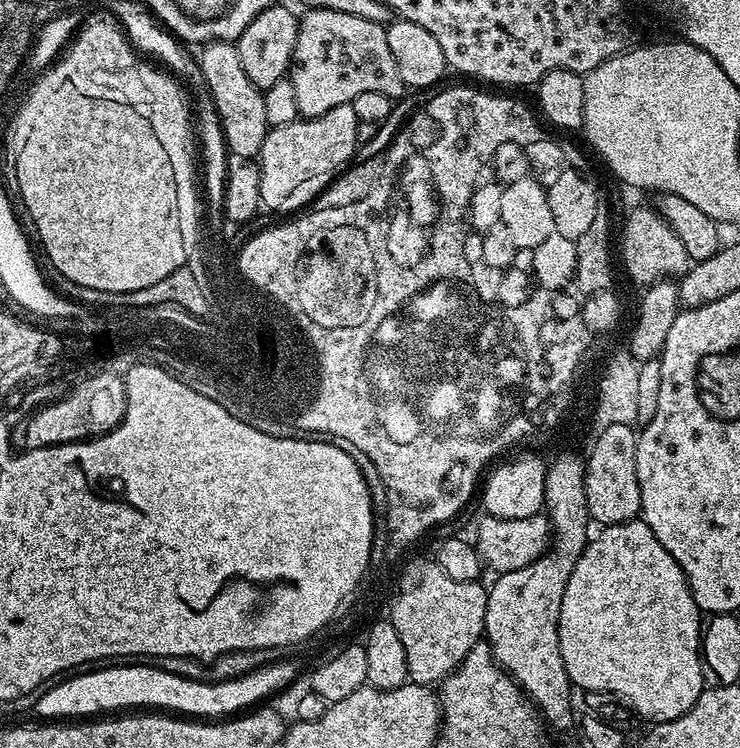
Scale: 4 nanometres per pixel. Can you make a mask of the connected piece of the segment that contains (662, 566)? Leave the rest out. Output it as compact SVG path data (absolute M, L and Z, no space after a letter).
M642 518L623 520L621 524L609 524L599 529L600 533L589 539L584 548L582 558L574 566L574 574L570 574L570 582L566 582L566 594L562 594L562 610L560 611L560 625L558 638L562 650L562 662L566 666L566 674L573 685L584 688L585 693L603 692L611 694L627 702L637 717L645 716L648 722L663 722L673 720L686 714L698 702L703 694L706 681L704 665L700 662L700 638L702 635L702 613L692 596L692 587L688 585L688 577L684 575L682 566L668 553L666 546L658 542L654 530Z

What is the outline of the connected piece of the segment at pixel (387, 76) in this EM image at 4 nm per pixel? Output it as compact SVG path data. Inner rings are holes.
M311 8L306 11L305 16L301 15L298 20L298 27L296 29L296 45L292 50L292 65L290 68L290 79L294 88L294 98L297 100L297 110L299 115L304 118L311 118L314 116L321 116L330 111L334 106L339 104L351 104L352 99L358 94L362 94L366 90L374 90L375 88L382 94L391 96L393 98L399 97L398 94L402 91L400 83L400 75L398 74L398 66L394 66L394 54L390 54L390 46L386 42L386 28L383 23L367 20L362 16L355 16L346 12L339 12L330 8Z

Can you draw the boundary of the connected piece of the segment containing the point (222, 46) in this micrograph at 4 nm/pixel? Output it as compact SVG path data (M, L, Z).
M215 41L207 45L201 52L199 66L203 74L204 84L209 88L212 103L217 110L220 125L223 130L225 147L233 156L257 159L262 148L262 142L269 130L266 120L266 108L263 91L256 88L246 72L242 69L235 45L225 41Z

